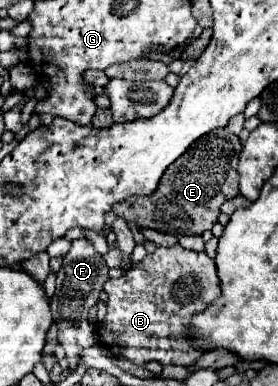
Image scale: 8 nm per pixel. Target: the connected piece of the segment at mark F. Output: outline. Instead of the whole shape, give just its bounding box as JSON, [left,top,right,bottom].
[50,238,110,370]

